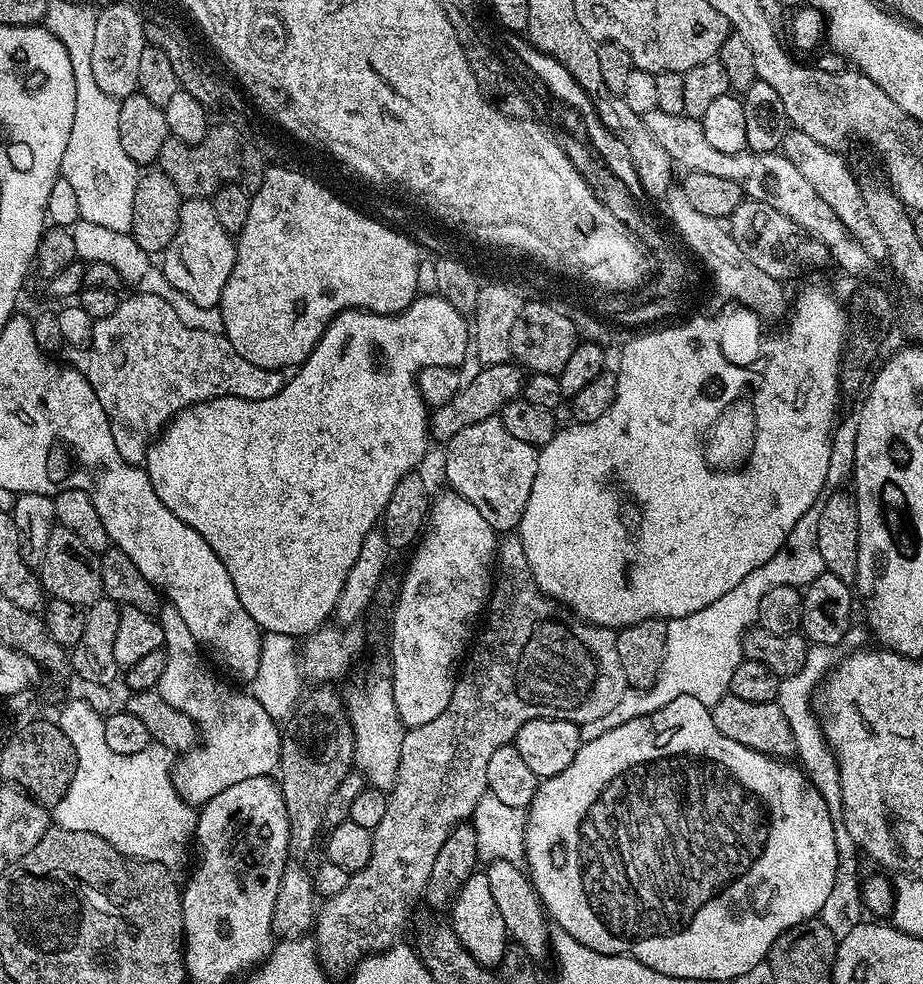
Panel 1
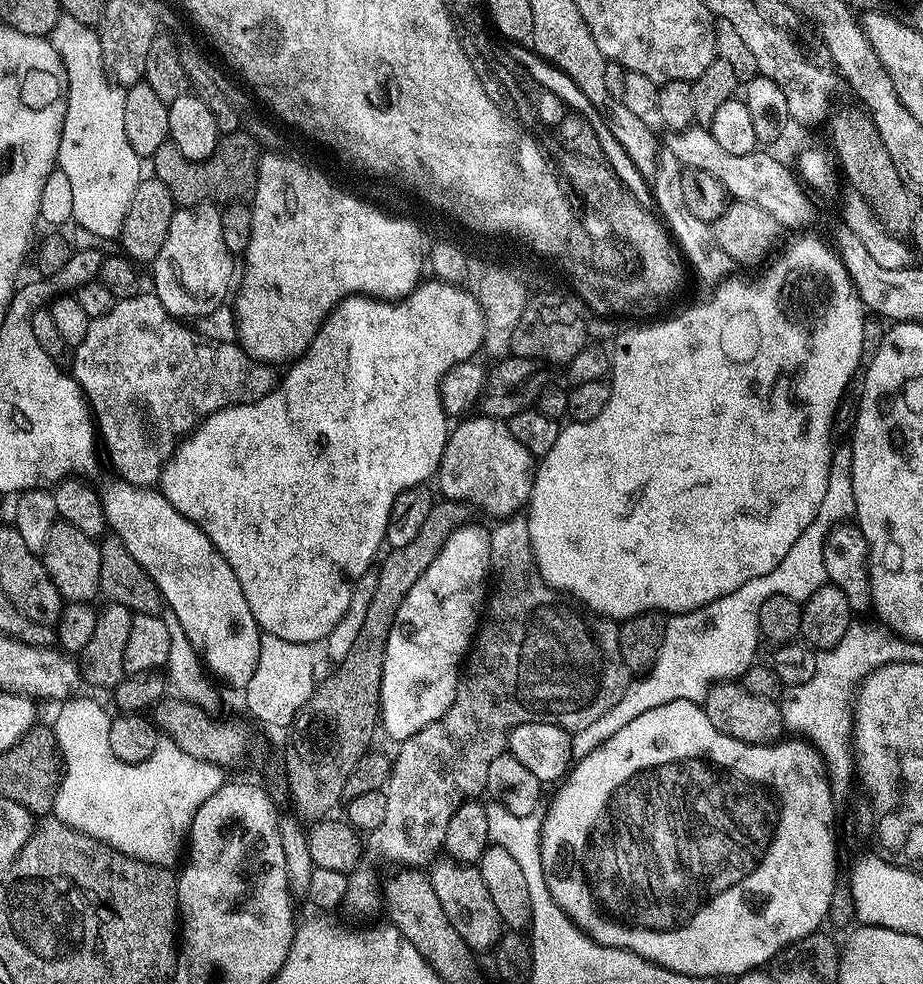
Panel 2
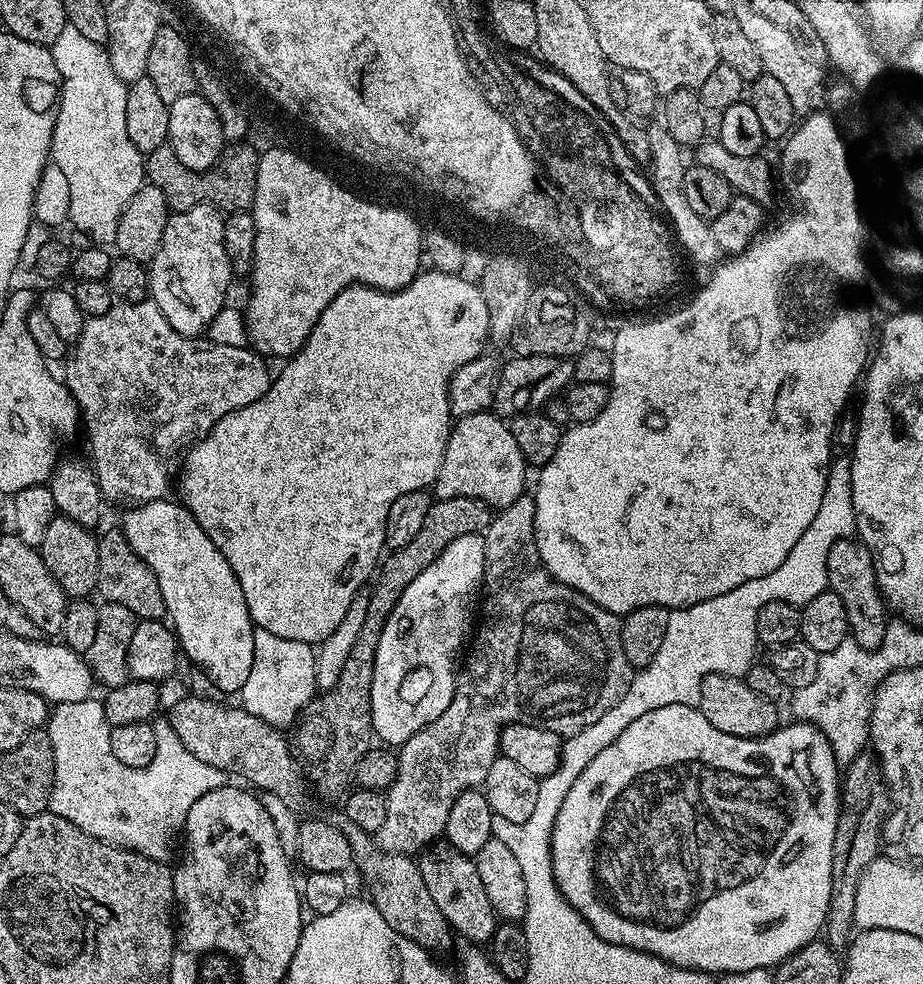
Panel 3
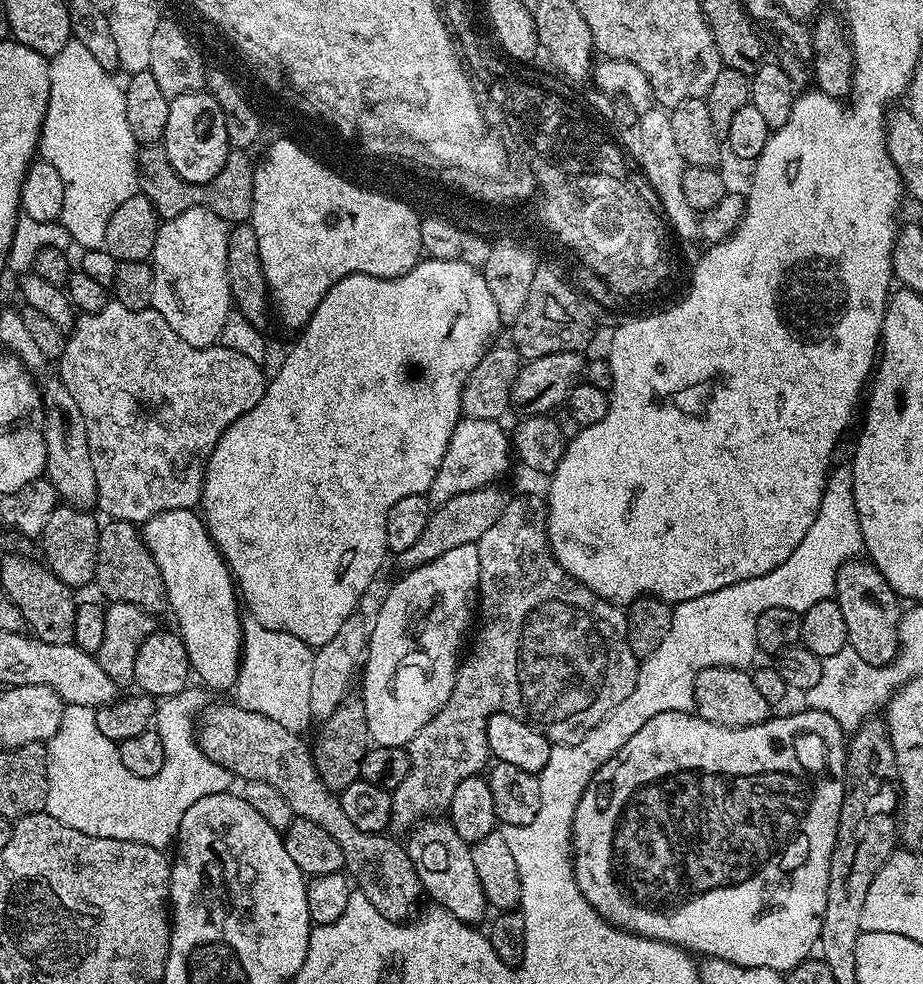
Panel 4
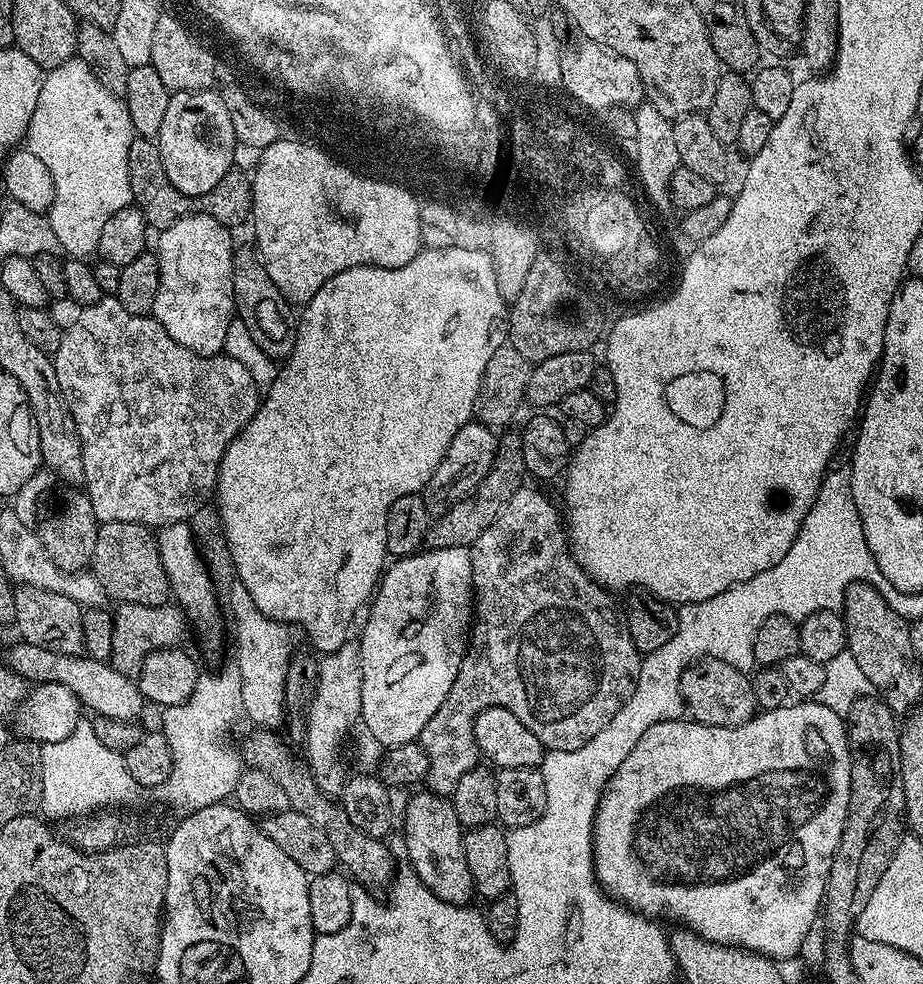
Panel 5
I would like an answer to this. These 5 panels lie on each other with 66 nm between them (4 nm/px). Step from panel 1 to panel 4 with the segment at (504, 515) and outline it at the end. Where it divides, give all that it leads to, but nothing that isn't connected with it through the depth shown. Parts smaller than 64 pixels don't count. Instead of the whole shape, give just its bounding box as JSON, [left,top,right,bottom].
[426,416,510,505]

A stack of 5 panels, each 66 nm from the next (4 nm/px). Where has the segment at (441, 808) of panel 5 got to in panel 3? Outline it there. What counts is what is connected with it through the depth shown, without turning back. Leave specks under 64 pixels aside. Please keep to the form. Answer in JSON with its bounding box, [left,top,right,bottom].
[419,842,498,946]

